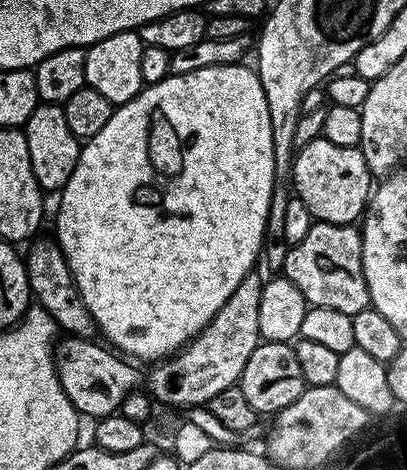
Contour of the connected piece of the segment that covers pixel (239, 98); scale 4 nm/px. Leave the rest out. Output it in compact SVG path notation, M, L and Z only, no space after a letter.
M240 62L238 64L226 64L225 66L209 66L208 68L197 70L193 74L181 74L180 76L169 75L161 82L146 85L143 91L138 92L129 102L118 105L112 111L109 122L105 122L105 127L93 139L86 141L80 147L77 166L73 170L73 174L69 174L69 182L58 193L59 213L55 216L54 239L57 241L59 249L67 255L67 265L77 282L77 290L81 290L81 298L85 302L89 314L93 314L96 329L101 333L101 336L104 336L102 339L112 349L122 353L124 357L134 358L133 356L136 356L139 360L158 362L166 357L174 356L184 344L188 344L213 319L217 314L217 310L221 310L221 306L225 306L225 302L229 302L229 294L233 294L233 290L237 290L237 286L241 286L245 274L249 274L256 267L255 259L256 262L260 259L263 250L263 235L266 232L266 219L269 218L270 198L273 194L273 126L269 126L269 102L265 102L265 90L259 81L259 73L254 67L246 68L245 65L246 63Z

